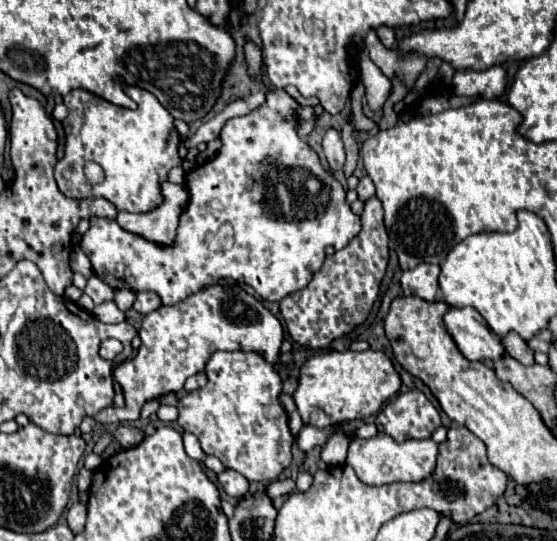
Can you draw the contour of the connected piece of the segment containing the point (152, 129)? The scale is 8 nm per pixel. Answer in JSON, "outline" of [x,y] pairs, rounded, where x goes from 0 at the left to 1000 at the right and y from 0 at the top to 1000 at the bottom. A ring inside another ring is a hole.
{"outline":[[[136,165],[115,179],[122,198],[122,216],[111,224],[118,246],[115,290],[97,312],[104,349],[122,368],[165,368],[187,364],[212,390],[230,394],[266,394],[291,379],[291,338],[302,335],[305,312],[327,305],[320,272],[327,253],[312,235],[312,216],[284,190],[284,183],[259,168],[233,168],[248,201],[223,201],[201,194],[176,176]],[[169,298],[187,312],[187,335],[165,342],[151,323],[151,301]]]}

